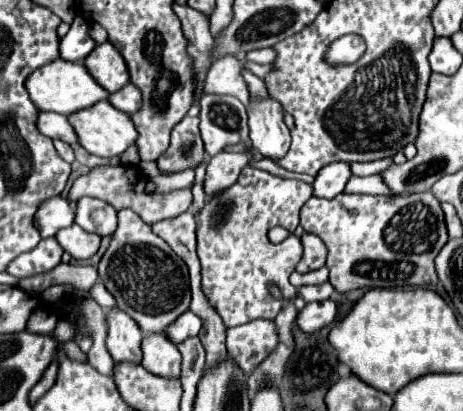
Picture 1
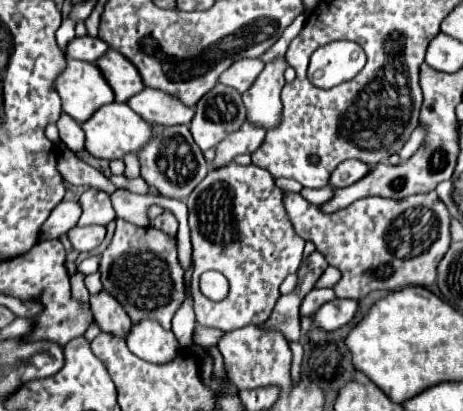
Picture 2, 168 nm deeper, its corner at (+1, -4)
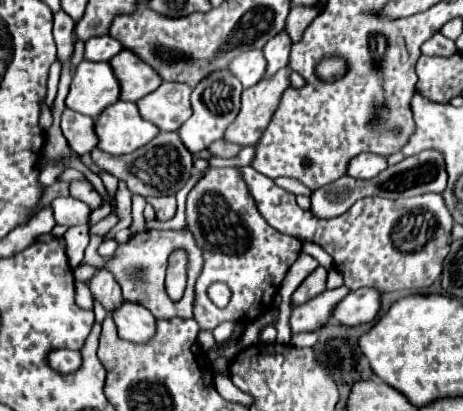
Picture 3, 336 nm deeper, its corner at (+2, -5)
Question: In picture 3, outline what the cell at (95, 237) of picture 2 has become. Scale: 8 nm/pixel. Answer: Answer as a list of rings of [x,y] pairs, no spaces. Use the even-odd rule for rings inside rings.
[[[112,213],[112,215],[108,215],[106,219],[94,223],[94,225],[90,227],[90,235],[100,235],[100,237],[104,237],[116,223],[118,223],[118,217]]]

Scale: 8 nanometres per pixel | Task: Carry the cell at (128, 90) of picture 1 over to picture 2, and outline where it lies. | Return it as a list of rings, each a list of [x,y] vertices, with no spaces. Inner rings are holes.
[[[145,88],[143,92],[135,94],[127,104],[143,120],[147,120],[149,124],[159,124],[159,126],[189,124],[195,112],[191,106],[183,104],[179,98],[155,88]]]

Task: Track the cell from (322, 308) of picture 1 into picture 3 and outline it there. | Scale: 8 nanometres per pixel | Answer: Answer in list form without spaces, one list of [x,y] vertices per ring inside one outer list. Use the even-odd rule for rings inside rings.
[[[358,289],[348,293],[332,311],[332,317],[348,327],[368,323],[380,309],[380,293],[376,289]]]

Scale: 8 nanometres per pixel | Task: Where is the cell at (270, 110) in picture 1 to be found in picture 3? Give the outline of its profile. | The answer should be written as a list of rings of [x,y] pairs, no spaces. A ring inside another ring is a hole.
[[[282,31],[278,33],[278,37],[274,37],[270,43],[264,45],[264,57],[268,61],[268,67],[266,67],[266,75],[264,79],[270,79],[274,77],[280,69],[284,69],[288,65],[288,53],[290,53],[290,37]]]

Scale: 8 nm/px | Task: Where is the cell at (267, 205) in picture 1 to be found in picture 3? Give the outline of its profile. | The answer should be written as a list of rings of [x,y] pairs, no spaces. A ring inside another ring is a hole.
[[[210,167],[188,193],[186,221],[204,257],[204,267],[194,287],[194,319],[200,329],[214,331],[224,321],[252,323],[270,311],[282,279],[302,251],[302,243],[296,237],[282,235],[266,223],[258,213],[256,201],[250,195],[240,169]],[[214,281],[224,281],[232,291],[232,299],[226,309],[216,307],[206,295],[208,285]]]

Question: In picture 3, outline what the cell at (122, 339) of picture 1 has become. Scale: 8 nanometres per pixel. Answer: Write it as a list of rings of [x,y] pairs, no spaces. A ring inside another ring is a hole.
[[[98,269],[98,273],[92,277],[90,291],[92,291],[92,299],[100,303],[108,315],[112,315],[124,301],[118,283],[114,281],[114,277],[110,277],[110,273],[106,273],[106,269]]]

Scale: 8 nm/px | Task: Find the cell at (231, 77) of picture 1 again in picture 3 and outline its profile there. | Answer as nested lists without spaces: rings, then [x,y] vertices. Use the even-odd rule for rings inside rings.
[[[262,51],[242,53],[230,63],[230,73],[234,77],[238,77],[238,81],[242,83],[244,89],[256,85],[264,77],[264,69],[266,69],[266,59],[264,59]]]

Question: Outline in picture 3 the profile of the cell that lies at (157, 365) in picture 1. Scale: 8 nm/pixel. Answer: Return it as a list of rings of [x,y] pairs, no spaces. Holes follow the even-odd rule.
[[[124,303],[114,313],[118,335],[130,343],[148,343],[156,335],[156,317],[142,305]]]

